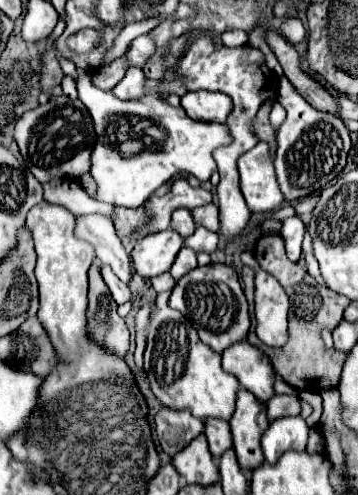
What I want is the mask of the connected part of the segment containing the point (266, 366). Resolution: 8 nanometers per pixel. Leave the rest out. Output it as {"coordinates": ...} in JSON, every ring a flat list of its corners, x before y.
{"coordinates":[[247,341,233,343,223,353,223,369,235,375,247,391,251,391,259,401,269,401,273,397,273,379,275,371,257,347,249,345]]}

